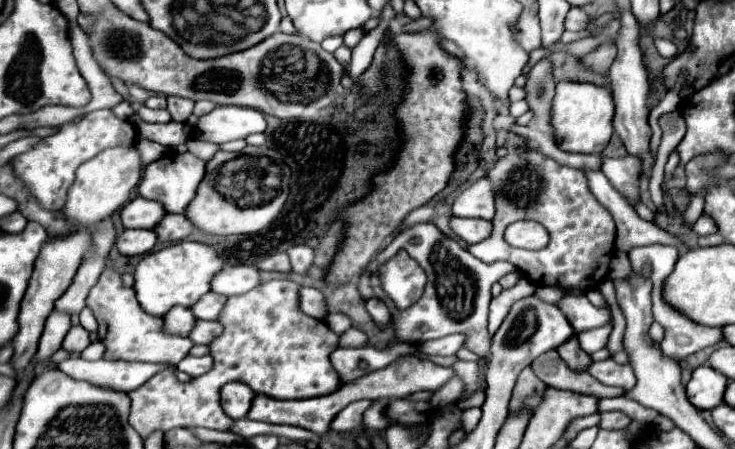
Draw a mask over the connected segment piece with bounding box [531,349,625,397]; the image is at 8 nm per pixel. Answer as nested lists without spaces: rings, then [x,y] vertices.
[[[553,349],[549,353],[543,353],[541,357],[537,357],[537,361],[533,361],[531,365],[533,373],[549,387],[555,389],[569,389],[575,393],[589,393],[595,397],[619,397],[625,391],[619,387],[607,387],[601,385],[599,381],[595,381],[591,375],[587,373],[573,373],[565,361],[561,361],[559,353]]]

